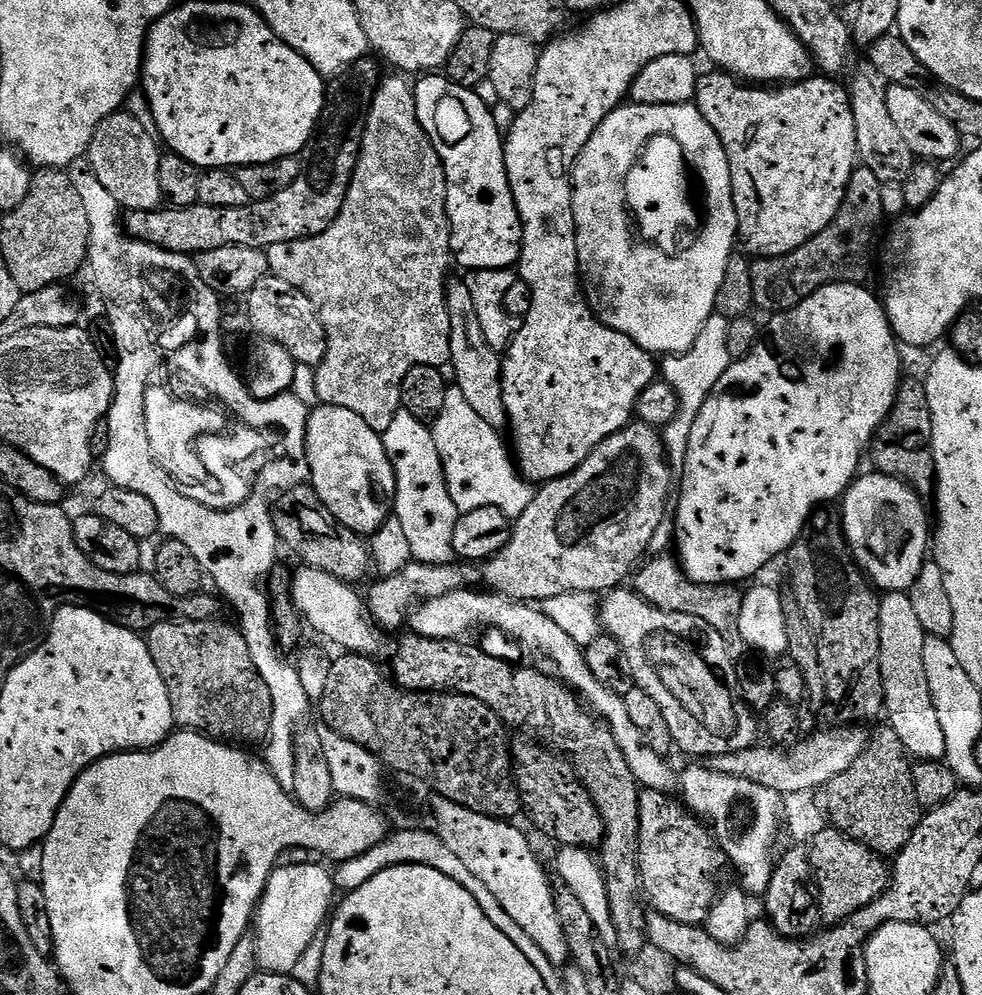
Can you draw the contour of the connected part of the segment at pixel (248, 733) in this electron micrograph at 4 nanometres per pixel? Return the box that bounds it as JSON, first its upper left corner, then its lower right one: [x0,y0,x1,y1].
[146,618,272,746]

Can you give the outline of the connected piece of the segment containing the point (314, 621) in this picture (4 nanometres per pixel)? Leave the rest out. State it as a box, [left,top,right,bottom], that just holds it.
[290,566,385,657]

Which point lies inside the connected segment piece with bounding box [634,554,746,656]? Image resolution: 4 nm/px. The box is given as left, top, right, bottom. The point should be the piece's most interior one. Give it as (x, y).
(662, 582)

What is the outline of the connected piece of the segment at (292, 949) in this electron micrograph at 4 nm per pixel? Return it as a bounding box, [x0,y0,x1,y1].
[254,864,337,974]

